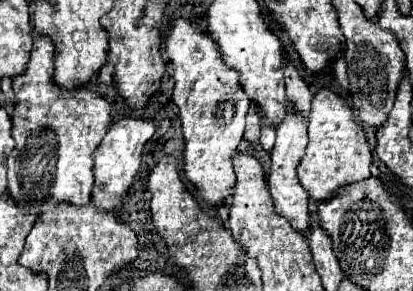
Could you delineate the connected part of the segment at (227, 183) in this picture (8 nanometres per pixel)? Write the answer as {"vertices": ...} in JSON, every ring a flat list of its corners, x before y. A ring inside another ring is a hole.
{"vertices":[[178,18,174,20,174,28,166,40,166,54,170,56,174,68,174,92,172,100,180,110,180,122,184,132,184,176,196,186,198,194,204,198,208,206,222,206,226,198,232,194,236,186,236,176,232,168,232,158,236,156,236,148,244,136,244,122,250,108,250,100,246,92,238,84,236,72,232,72,216,52,216,42,210,36,204,36,196,24]]}

